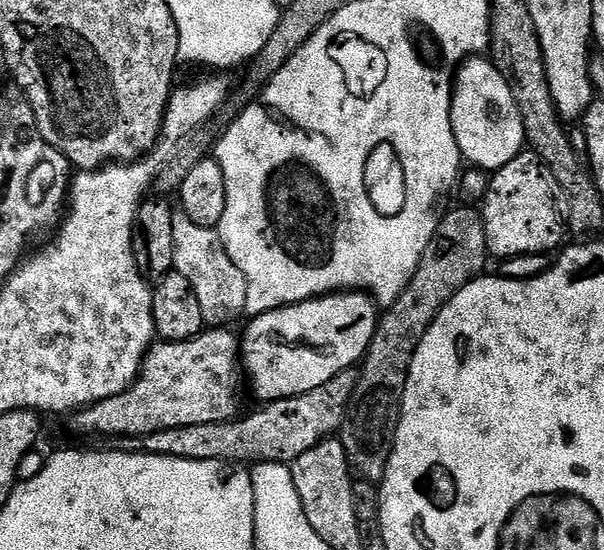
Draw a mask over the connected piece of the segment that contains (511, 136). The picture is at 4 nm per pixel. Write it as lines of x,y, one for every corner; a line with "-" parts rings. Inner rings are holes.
465,58
464,64
454,71
450,125
461,156
467,162
469,159
474,166
481,167
485,173
491,173
514,161
514,157
525,150
524,122
518,101
514,101
514,93
504,74
491,58
476,58

